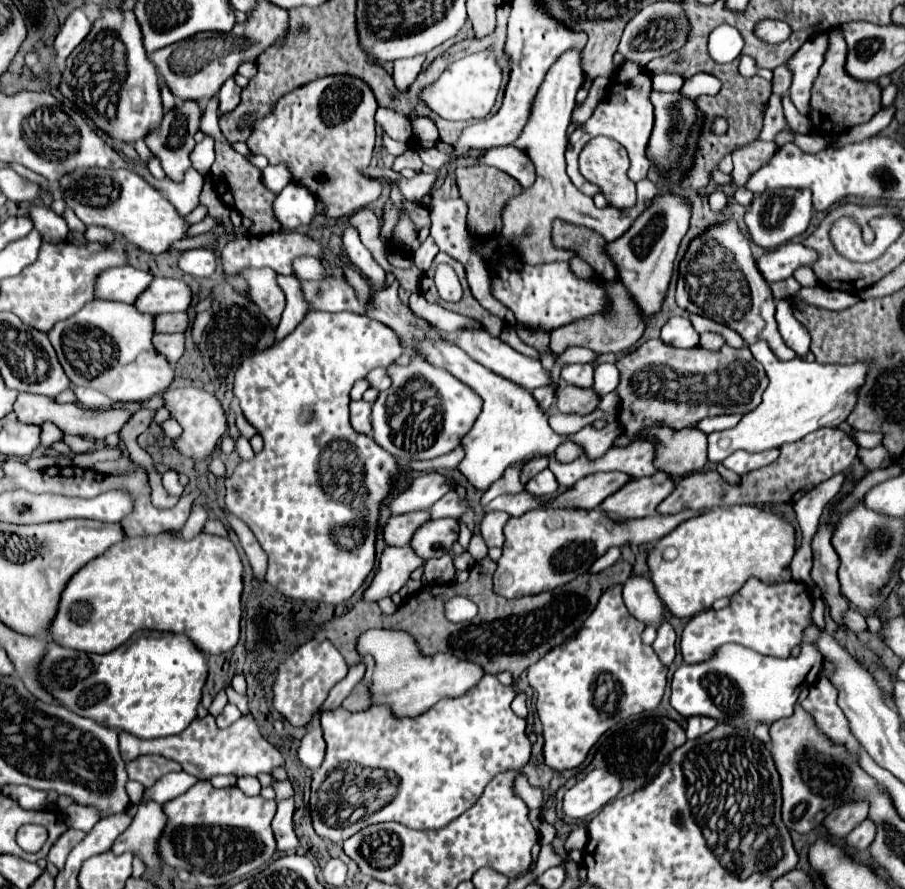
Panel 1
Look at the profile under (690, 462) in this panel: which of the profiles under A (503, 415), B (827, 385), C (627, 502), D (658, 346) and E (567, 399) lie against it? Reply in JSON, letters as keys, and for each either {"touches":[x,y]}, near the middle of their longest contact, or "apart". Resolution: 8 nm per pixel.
{"A":{"touches":[616,437]},"B":{"touches":[707,447]},"C":{"touches":[664,472]},"D":{"touches":[657,425]},"E":"apart"}

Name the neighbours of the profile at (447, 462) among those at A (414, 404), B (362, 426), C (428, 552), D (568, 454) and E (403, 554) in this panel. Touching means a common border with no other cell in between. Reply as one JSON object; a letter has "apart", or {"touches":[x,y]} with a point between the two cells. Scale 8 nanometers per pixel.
{"A":{"touches":[434,458]},"B":"apart","C":"apart","D":"apart","E":"apart"}

